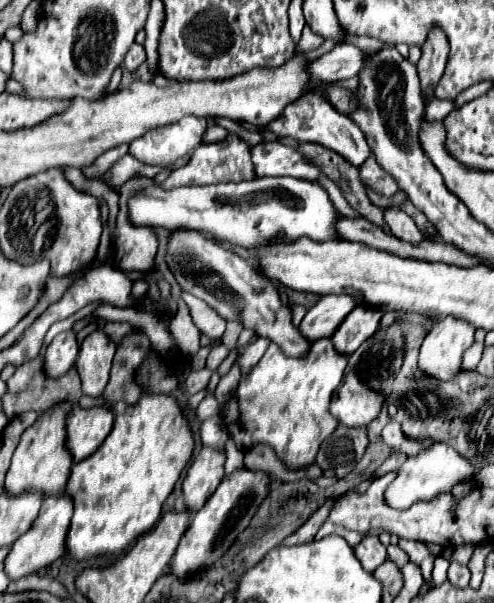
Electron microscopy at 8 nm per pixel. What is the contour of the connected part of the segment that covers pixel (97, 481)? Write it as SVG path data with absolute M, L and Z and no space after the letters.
M145 394L135 406L125 408L125 412L117 414L113 430L99 446L99 450L87 460L73 464L71 468L67 494L73 498L75 514L67 534L67 552L75 560L85 560L93 556L119 556L133 540L137 540L159 520L165 498L173 492L181 470L193 456L193 446L195 438L189 414L173 396Z

